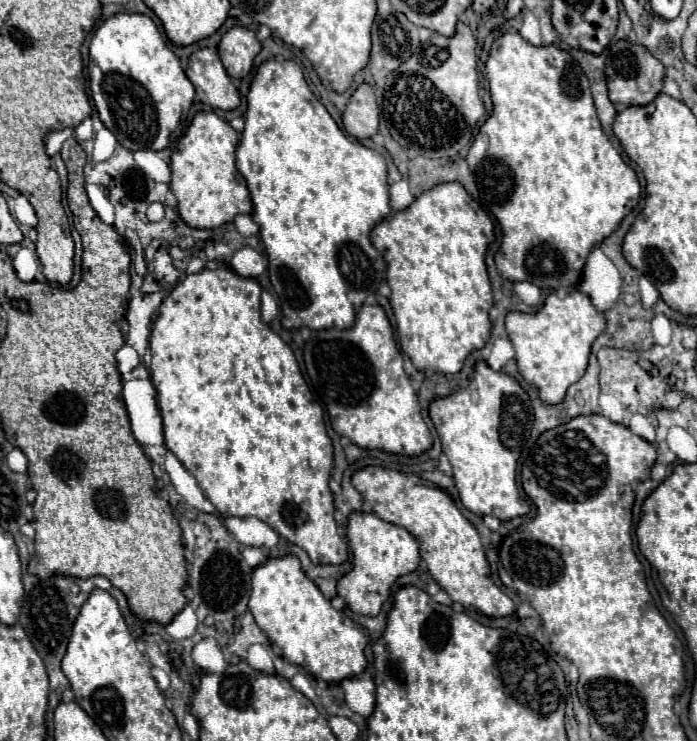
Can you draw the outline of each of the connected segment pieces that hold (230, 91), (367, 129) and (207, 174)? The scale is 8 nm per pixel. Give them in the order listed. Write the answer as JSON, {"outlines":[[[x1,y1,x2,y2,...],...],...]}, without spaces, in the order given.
{"outlines":[[[200,48,190,54,186,76,194,84,200,102,220,110,234,110,240,104,238,90,230,82,216,48]],[[366,82,360,84,348,100,346,110,342,112,342,124,354,138,370,138,378,132,378,104]],[[196,112,170,156,170,190,176,196,180,218,192,228,218,228,236,214,250,214,252,200,242,174,234,164,238,132,214,112]]]}

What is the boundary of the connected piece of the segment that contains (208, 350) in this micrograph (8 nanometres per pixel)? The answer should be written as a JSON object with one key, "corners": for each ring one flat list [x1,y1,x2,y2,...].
{"corners":[[230,266,220,268,204,268,198,274,184,276,174,290,162,300,156,320,152,322,150,332,150,380,156,388,156,400,162,416,164,426,164,444,166,448,186,466,186,470,196,478,200,490,204,496,216,506,218,512,226,512,230,516,254,516,262,522,266,522,270,528,274,528,282,538,298,544,304,548,314,560,314,564,342,564,348,560,348,544,342,536,338,536,338,526,334,522,334,500,332,492,328,488,328,478,332,470,332,440,326,434,324,426,324,412,322,406,312,402,312,392,306,386,298,362,288,348,288,344,272,332,264,322,260,320,260,286,254,278,238,276]]}

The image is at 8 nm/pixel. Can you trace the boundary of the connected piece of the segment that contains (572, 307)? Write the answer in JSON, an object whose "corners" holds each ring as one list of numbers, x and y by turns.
{"corners":[[580,290,570,292,568,298,558,298,554,292,546,296,542,306,532,312,510,310,506,314,506,332,516,352,518,372,526,382,538,388,538,396,544,404,558,404,570,384,580,380,586,372,592,342,606,328,606,318,592,300]]}

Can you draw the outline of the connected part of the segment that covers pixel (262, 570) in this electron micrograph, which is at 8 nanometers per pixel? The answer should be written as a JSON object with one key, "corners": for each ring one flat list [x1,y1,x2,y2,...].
{"corners":[[294,554,272,556,254,568,248,608,262,632,280,646,282,656,290,664,302,666,308,674,326,682,340,682,366,668,366,628,356,626,346,614,332,608,330,600,324,598,320,588,302,572]]}

